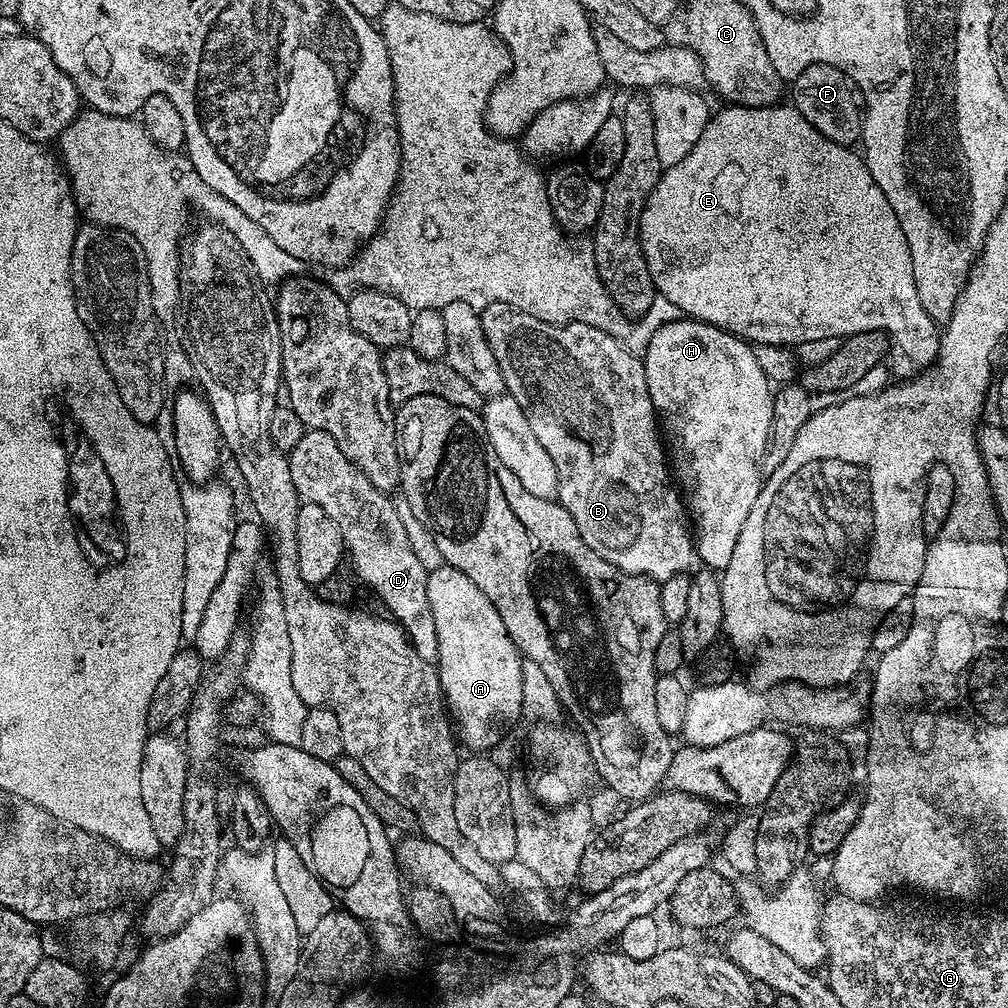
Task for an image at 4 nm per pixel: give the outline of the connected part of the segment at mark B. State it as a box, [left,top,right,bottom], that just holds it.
[480,302,694,582]

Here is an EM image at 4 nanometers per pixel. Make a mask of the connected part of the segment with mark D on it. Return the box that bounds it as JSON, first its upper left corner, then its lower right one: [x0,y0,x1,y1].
[287,431,439,660]

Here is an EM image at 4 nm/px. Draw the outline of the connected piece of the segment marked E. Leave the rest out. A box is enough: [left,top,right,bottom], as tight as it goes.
[640,103,941,366]

